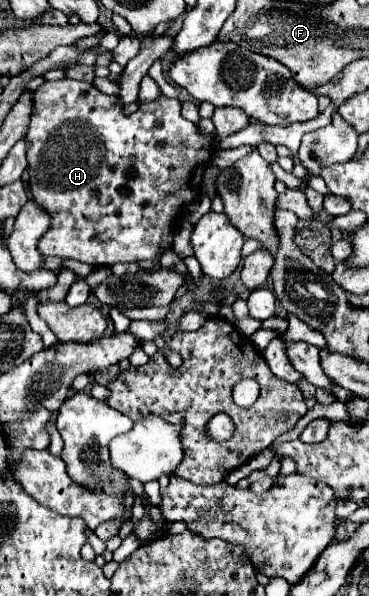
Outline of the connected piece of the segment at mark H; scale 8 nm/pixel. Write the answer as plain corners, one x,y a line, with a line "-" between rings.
56,80
46,82
34,92
34,116
30,120
30,128
26,132
28,140
28,166
30,166
30,194
32,198
46,208
52,214
52,228
40,238
38,248
44,256
60,256
60,258
72,258
78,262
94,264
94,266
112,266
116,262
140,262
140,260
152,260
156,262
162,256
162,240
170,234
174,234
176,226
176,214
178,220
186,214
188,206
200,198
200,184
202,174
206,166
210,166
210,160
214,156
214,136
200,132
200,128
180,114
180,100
172,100
162,96
162,100
156,102
140,102
138,112
126,116
124,104
118,100
118,96
108,96
100,92
94,84
78,82
78,80

